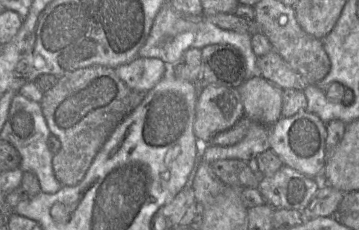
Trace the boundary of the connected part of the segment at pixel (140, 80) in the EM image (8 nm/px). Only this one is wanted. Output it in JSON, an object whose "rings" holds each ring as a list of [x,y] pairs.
{"rings":[[[137,57],[115,70],[117,76],[128,87],[148,92],[170,72],[170,67],[159,58]]]}

